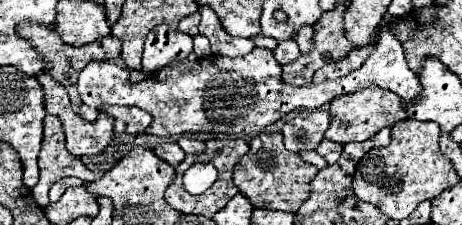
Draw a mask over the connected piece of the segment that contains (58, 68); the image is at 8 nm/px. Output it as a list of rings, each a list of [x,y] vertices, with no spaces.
[[[26,21],[18,27],[18,31],[22,37],[30,39],[34,47],[44,55],[44,61],[46,61],[44,71],[54,75],[54,79],[66,87],[72,99],[74,111],[82,115],[86,121],[94,121],[98,117],[98,111],[94,111],[92,107],[86,107],[82,99],[78,97],[76,85],[72,85],[72,81],[78,79],[78,73],[82,69],[82,49],[84,47],[66,47],[66,43],[58,39],[58,33],[54,29],[46,29],[38,23]]]

